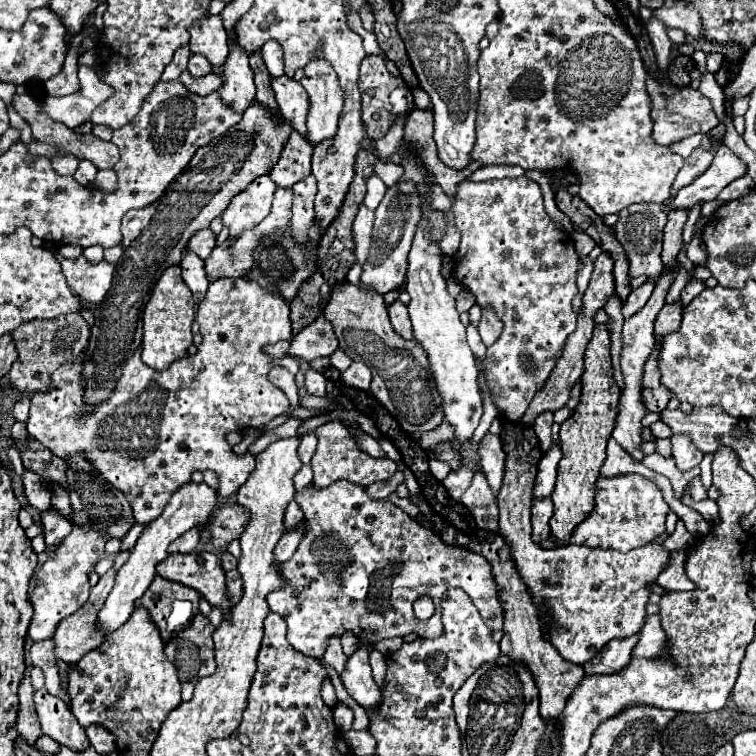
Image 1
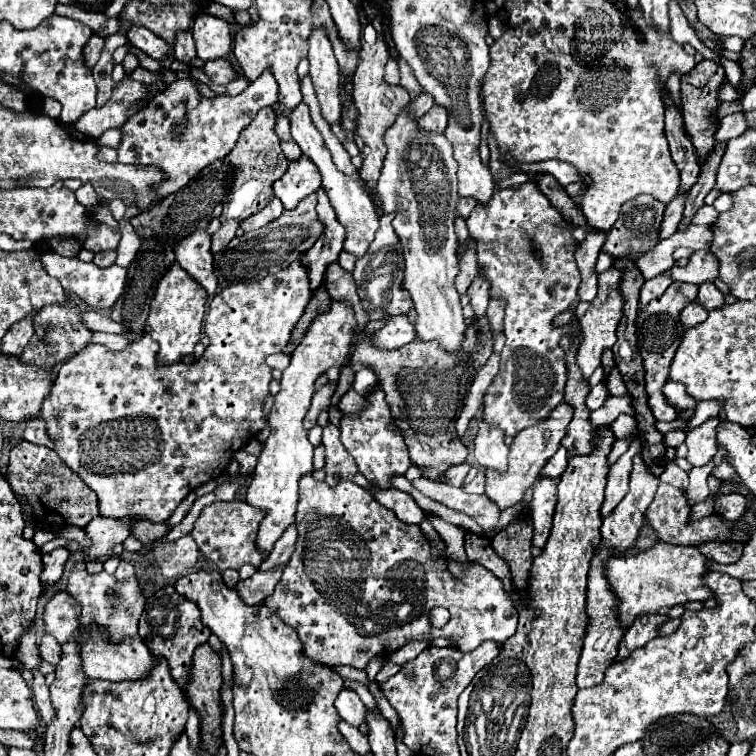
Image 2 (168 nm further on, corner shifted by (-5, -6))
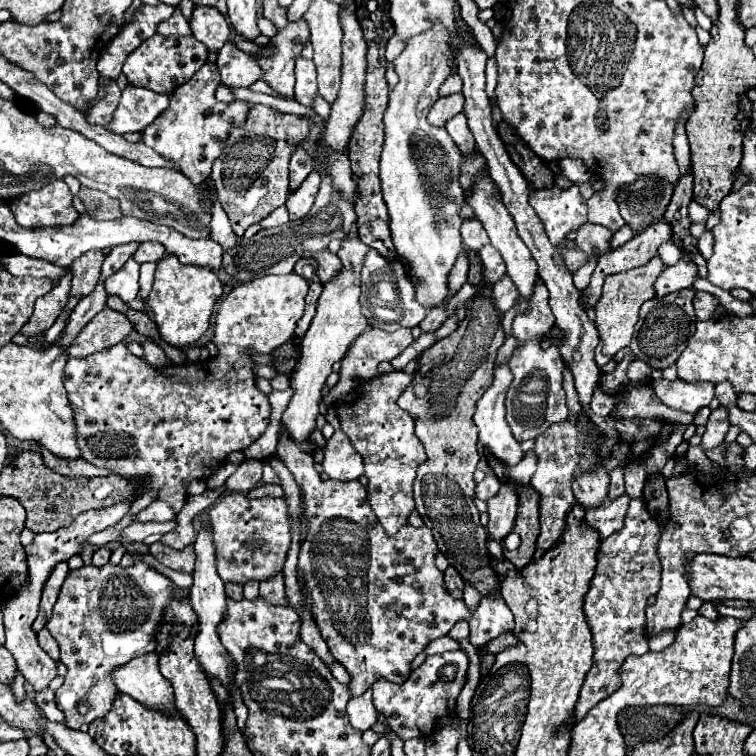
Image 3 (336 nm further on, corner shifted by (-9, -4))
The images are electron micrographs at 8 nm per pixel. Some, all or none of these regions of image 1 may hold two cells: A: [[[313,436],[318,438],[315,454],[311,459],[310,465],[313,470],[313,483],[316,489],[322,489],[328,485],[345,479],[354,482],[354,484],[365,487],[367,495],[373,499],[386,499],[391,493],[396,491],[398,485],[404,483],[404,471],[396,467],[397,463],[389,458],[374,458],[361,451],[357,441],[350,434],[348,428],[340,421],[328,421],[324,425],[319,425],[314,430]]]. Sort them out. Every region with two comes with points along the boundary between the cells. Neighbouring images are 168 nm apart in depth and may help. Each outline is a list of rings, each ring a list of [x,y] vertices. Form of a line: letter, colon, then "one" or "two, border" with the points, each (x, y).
A: two, border (398, 469), (386, 480), (376, 481), (365, 488)

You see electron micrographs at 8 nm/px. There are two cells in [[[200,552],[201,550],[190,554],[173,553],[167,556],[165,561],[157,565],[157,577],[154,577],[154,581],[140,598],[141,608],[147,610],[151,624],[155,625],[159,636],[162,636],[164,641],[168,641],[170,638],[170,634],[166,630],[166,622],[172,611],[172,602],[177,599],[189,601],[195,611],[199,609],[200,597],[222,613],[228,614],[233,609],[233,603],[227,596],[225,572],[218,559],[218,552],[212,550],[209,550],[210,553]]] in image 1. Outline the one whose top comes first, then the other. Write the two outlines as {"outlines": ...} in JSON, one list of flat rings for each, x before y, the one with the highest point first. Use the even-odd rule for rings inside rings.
{"outlines":[[[201,550,190,554,173,553,167,556,165,561,157,565,157,576,195,589,199,596,203,597,215,609,228,614,233,609,233,603,227,596,225,572,217,551,209,550,210,553,200,553]],[[157,576,154,577,154,581,140,598,140,605,142,605,141,608,147,610,151,624,155,625,159,636,162,636,164,641,168,641,170,634,166,630,166,622,172,611,172,602,177,599,189,601,192,603,193,609,197,611,200,597,195,589]]]}

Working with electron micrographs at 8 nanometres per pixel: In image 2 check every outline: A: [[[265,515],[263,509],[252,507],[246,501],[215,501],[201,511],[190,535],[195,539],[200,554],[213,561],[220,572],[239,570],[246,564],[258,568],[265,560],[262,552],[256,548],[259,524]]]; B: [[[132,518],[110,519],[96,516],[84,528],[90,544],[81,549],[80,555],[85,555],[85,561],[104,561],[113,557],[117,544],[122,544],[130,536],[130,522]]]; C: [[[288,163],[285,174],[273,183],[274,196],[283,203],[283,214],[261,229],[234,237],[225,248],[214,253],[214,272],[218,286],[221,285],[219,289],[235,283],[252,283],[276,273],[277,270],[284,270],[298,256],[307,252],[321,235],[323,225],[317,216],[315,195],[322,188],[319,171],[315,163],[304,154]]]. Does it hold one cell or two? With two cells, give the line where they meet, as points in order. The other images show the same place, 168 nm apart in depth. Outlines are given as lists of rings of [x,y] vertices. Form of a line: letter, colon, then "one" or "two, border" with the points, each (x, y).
A: one
B: one
C: two, border (314, 194), (311, 193), (303, 198), (295, 207), (284, 210)

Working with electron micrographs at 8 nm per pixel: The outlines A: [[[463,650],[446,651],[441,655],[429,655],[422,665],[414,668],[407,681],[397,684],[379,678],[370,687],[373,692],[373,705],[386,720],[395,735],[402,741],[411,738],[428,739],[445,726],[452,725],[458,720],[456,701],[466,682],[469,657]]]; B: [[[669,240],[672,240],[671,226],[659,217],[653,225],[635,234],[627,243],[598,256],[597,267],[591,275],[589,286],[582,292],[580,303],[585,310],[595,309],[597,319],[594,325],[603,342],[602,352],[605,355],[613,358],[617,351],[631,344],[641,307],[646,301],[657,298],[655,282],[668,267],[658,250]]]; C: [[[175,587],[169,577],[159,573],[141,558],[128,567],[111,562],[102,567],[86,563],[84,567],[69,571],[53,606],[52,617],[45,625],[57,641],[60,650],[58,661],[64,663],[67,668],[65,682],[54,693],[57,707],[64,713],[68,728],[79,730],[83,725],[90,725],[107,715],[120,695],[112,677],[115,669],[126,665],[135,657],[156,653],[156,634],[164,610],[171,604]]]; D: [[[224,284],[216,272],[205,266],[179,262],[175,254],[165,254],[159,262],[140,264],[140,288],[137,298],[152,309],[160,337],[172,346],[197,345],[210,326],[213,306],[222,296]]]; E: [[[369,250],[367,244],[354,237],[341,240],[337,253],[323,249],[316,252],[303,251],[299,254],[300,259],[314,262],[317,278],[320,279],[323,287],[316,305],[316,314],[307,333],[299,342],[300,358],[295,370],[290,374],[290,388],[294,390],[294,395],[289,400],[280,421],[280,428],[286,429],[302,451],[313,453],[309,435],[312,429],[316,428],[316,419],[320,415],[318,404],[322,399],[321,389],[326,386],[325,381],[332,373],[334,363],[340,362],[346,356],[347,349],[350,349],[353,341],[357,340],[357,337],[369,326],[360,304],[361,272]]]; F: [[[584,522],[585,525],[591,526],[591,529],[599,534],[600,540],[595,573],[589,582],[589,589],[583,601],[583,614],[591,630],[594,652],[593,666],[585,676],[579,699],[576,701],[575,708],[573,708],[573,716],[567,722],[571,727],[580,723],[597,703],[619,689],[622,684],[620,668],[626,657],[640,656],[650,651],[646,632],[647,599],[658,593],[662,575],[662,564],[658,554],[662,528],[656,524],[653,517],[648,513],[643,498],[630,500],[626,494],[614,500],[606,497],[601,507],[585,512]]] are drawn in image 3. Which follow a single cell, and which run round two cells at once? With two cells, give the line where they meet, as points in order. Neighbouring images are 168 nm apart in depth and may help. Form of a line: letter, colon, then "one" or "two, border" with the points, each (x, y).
A: one
B: two, border (658, 254), (655, 254), (640, 266), (608, 275), (604, 279), (601, 295), (594, 308)
C: one
D: two, border (156, 262), (153, 282), (146, 296), (146, 301)
E: two, border (336, 253), (340, 260), (338, 270), (334, 276), (321, 283)
F: two, border (630, 500), (623, 525), (607, 538), (600, 540)

